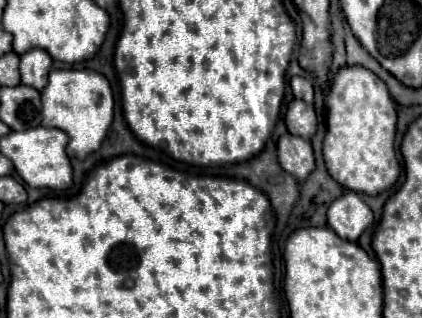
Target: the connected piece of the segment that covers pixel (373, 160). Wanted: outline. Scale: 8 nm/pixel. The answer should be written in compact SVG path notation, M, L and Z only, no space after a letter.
M340 67L330 81L326 109L328 131L324 137L324 159L334 181L366 195L378 195L392 187L400 175L400 163L394 153L398 115L386 83L366 67Z

